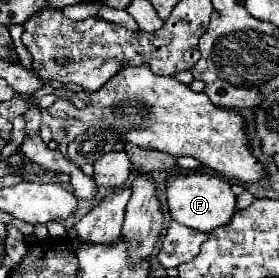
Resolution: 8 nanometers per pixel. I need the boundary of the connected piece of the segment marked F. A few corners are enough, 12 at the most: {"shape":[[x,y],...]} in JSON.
{"shape":[[176,175],[172,219],[202,233],[228,225],[236,195],[220,175]]}

